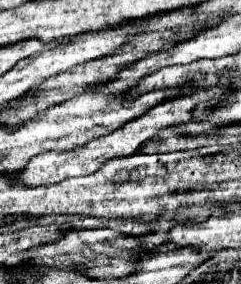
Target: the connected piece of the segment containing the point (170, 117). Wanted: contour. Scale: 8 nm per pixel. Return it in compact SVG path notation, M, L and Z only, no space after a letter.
M212 87L212 89L204 89L204 91L196 91L192 95L182 95L182 97L176 97L176 99L168 99L152 109L148 109L144 115L128 121L126 125L122 125L120 129L104 135L104 137L98 137L94 141L90 141L88 145L80 145L76 149L70 149L70 151L64 151L64 153L58 153L58 151L48 151L48 153L42 153L42 155L36 155L32 157L32 161L24 167L24 171L16 173L16 183L24 185L24 187L50 187L50 185L56 185L64 179L70 179L70 177L82 177L82 175L90 175L94 171L98 171L102 167L104 161L108 159L114 159L114 157L128 157L128 155L134 155L140 145L148 139L152 139L156 135L156 131L160 127L166 127L166 125L172 125L172 123L178 123L178 121L190 121L190 113L192 109L202 103L202 101L208 101L208 99L214 99L220 91L224 91L222 87Z

